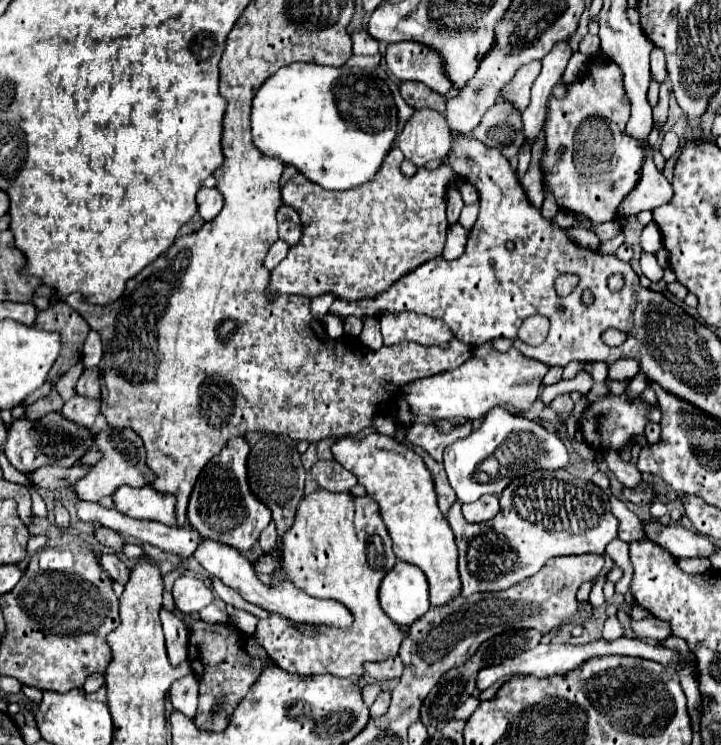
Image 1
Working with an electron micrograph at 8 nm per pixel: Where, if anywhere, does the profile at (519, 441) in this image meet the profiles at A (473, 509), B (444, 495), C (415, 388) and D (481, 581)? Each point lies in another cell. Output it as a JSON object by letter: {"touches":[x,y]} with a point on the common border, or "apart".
{"A":{"touches":[480,497]},"B":{"touches":[448,481]},"C":{"touches":[491,409]},"D":{"touches":[526,473]}}

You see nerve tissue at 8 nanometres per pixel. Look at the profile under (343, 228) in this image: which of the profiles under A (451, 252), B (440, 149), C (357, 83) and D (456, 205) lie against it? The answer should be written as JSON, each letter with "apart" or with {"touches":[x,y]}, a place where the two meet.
{"A":{"touches":[444,241]},"B":{"touches":[400,150]},"C":{"touches":[350,187]},"D":{"touches":[446,206]}}

